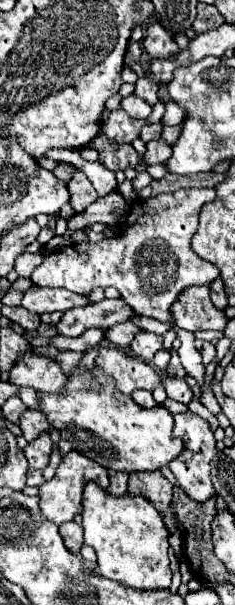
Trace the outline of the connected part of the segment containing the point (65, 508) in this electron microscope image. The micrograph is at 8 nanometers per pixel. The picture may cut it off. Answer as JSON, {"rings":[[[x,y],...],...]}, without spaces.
{"rings":[[[70,451],[62,459],[62,463],[58,465],[54,479],[40,485],[40,499],[42,499],[40,501],[40,509],[42,509],[42,515],[46,519],[54,521],[56,525],[72,521],[74,515],[82,511],[82,491],[84,491],[84,485],[88,481],[94,481],[100,489],[106,489],[108,487],[108,471],[102,465],[94,463],[92,459],[86,459],[78,451]]]}

